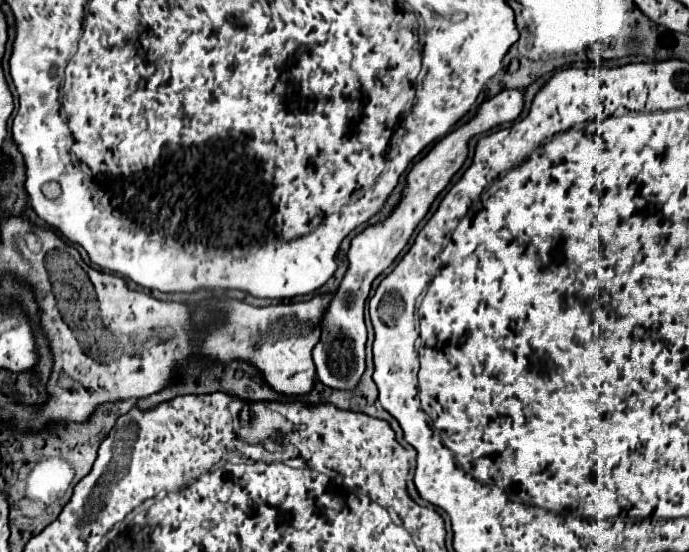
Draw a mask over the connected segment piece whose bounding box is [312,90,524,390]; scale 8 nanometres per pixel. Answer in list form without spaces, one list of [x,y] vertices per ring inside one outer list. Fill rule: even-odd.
[[[502,90],[494,98],[486,100],[470,122],[466,122],[458,130],[444,136],[422,160],[418,160],[412,166],[412,170],[406,176],[402,198],[396,204],[396,208],[388,214],[388,218],[364,228],[360,234],[356,234],[356,238],[352,238],[352,246],[348,250],[348,270],[320,320],[320,326],[322,326],[320,342],[312,350],[312,358],[314,358],[320,382],[336,390],[342,390],[342,388],[352,390],[360,382],[360,376],[364,374],[364,344],[366,344],[364,302],[370,294],[370,286],[374,278],[382,274],[396,260],[396,256],[408,244],[418,222],[430,210],[430,204],[450,184],[452,176],[462,168],[468,156],[468,140],[480,132],[490,130],[492,126],[498,126],[502,122],[512,122],[514,118],[518,118],[518,114],[522,112],[522,102],[524,100],[520,90]]]

